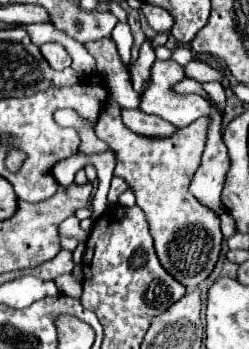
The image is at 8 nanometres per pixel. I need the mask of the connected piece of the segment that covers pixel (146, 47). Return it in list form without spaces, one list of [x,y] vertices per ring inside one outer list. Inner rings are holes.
[[[148,39],[140,49],[138,61],[130,65],[130,79],[132,79],[132,87],[136,93],[144,93],[144,83],[150,79],[150,67],[154,61],[156,61],[154,49],[150,47],[150,39]]]

